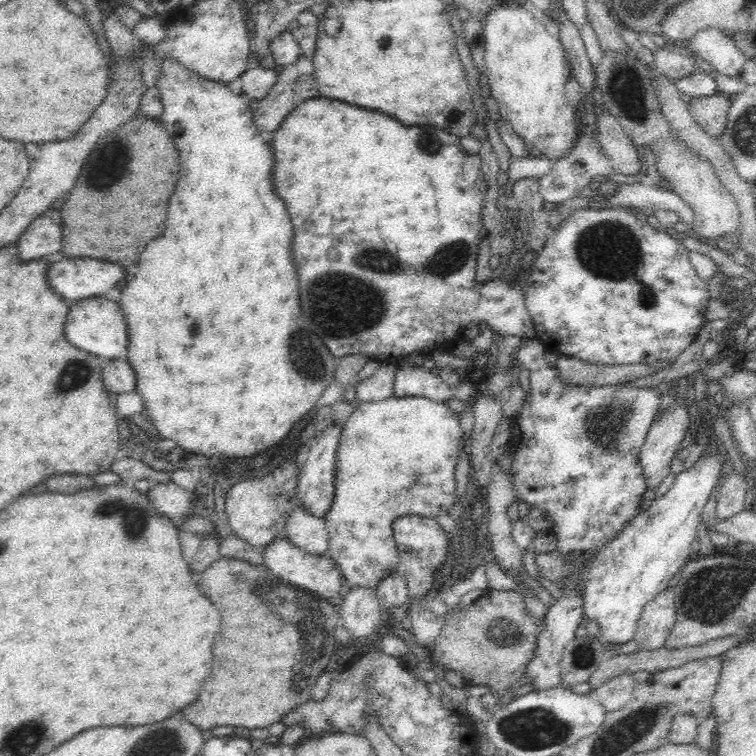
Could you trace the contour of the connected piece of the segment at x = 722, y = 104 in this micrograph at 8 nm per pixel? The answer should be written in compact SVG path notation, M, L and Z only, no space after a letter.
M716 90L710 97L689 98L687 104L694 121L712 138L720 140L731 106L730 97Z

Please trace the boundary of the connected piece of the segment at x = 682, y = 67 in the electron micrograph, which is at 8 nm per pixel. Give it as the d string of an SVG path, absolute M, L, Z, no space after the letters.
M665 44L660 50L654 52L652 62L657 74L662 74L674 82L684 78L684 76L694 74L698 69L694 59L686 57L686 55L669 48Z

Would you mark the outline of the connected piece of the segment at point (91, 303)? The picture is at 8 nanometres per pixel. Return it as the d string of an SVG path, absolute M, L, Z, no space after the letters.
M102 295L83 298L78 304L70 306L65 320L64 334L70 344L97 357L121 358L125 356L127 350L127 324L122 308L119 303Z

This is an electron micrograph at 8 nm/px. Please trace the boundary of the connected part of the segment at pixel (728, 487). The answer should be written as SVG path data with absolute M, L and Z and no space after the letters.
M730 474L726 480L719 486L716 497L716 518L726 520L746 511L746 490L750 488L744 474Z

